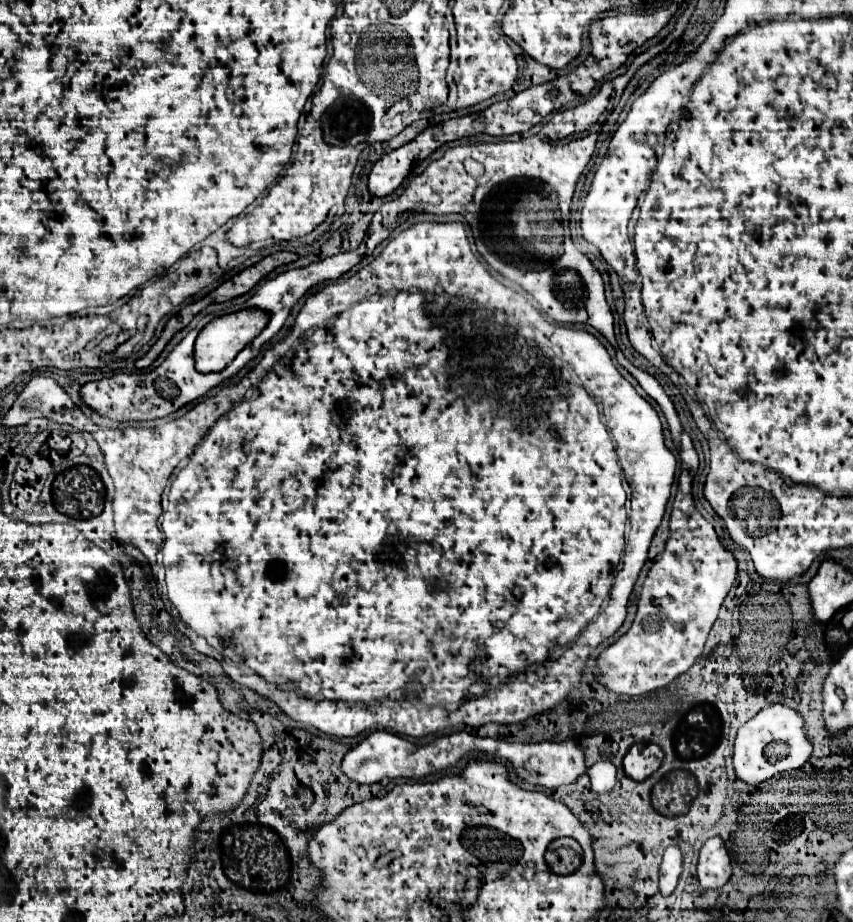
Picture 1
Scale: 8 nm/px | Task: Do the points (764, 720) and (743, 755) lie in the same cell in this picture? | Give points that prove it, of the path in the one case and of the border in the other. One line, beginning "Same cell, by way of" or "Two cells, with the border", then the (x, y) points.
Same cell, by way of (742, 752)

